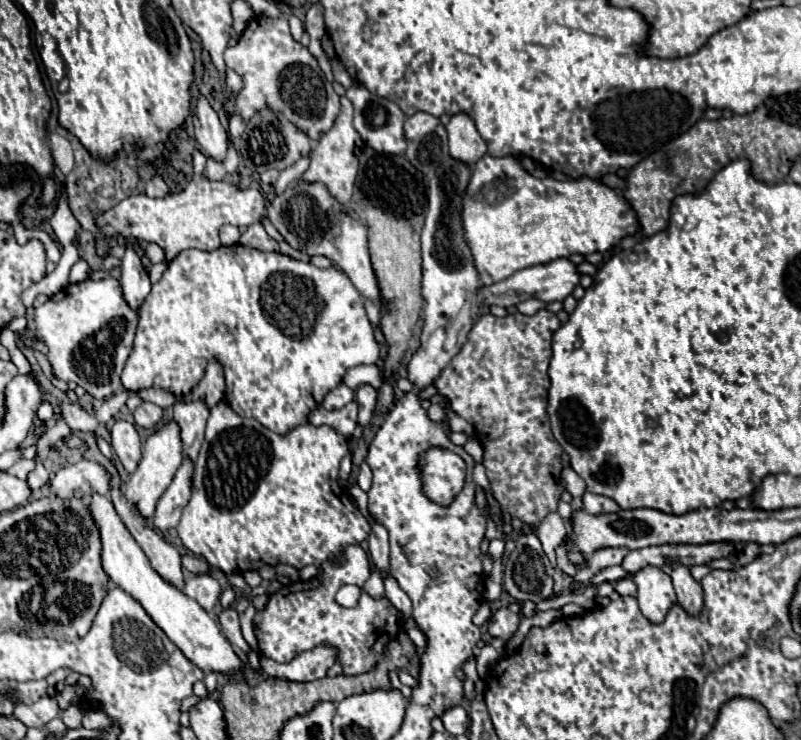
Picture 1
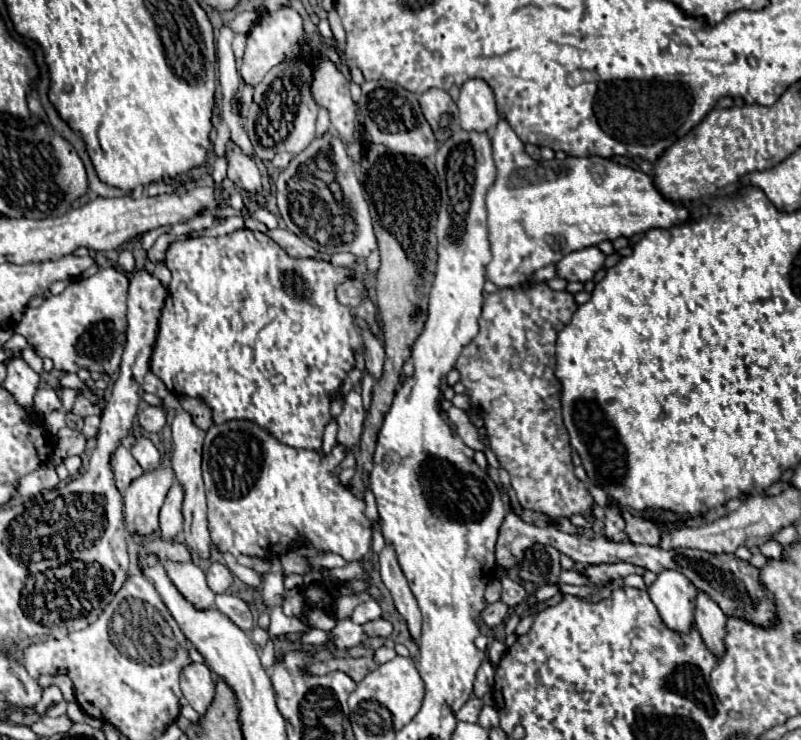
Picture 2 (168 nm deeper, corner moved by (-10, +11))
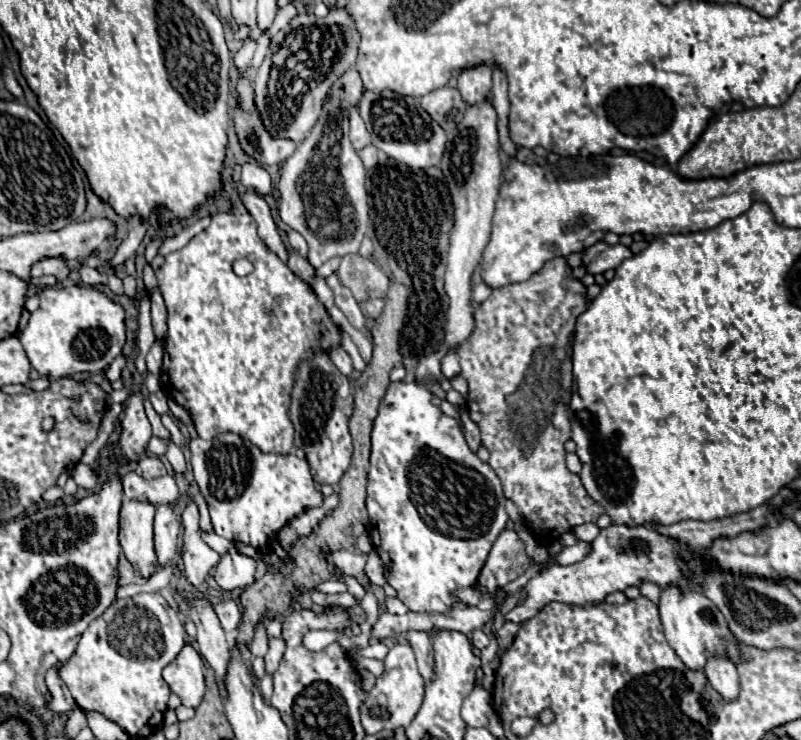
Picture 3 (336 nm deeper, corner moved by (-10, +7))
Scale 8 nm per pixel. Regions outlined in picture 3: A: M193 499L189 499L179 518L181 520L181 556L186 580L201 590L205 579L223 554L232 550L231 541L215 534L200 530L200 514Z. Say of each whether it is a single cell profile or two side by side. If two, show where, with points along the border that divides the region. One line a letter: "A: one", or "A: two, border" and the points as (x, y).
A: two, border (201, 531), (200, 537), (220, 556)

